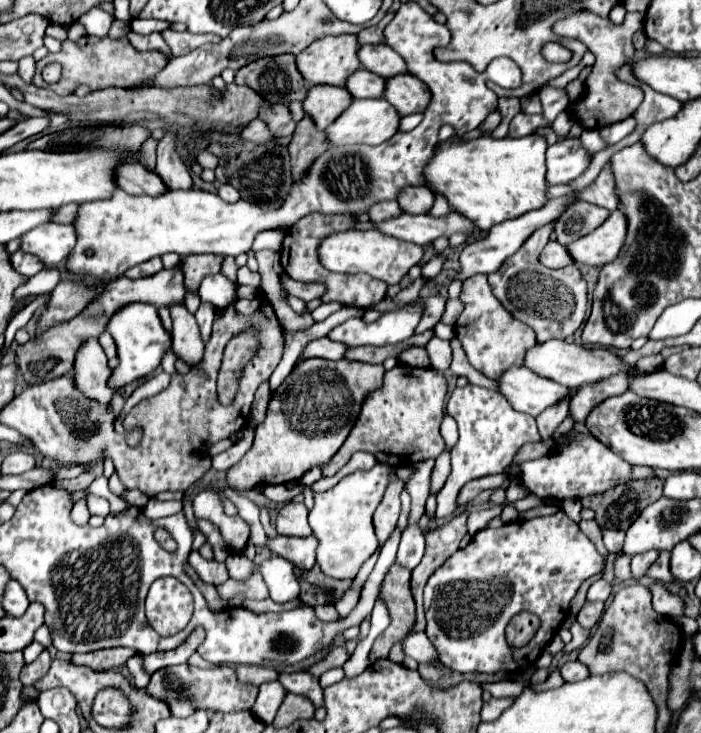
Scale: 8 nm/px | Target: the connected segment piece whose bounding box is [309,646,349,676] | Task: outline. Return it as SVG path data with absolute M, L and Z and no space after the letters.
M335 646L335 648L329 650L329 654L327 654L323 660L319 660L317 664L313 664L313 666L309 668L309 672L311 672L313 676L321 676L321 674L323 674L325 670L329 670L329 668L343 666L343 664L347 662L347 658L349 658L349 652L347 652L343 646Z

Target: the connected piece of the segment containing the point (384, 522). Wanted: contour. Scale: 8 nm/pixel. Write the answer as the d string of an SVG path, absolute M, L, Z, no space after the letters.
M393 480L389 484L381 504L375 510L373 524L375 524L375 534L377 534L379 544L385 544L385 540L391 536L391 532L393 532L393 528L397 524L397 518L399 518L399 512L401 512L401 502L399 502L401 488L403 488L403 482Z

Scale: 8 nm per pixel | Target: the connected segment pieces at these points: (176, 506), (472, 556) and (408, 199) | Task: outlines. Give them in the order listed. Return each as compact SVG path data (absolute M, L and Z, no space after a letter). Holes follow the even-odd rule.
M149 500L149 504L143 508L143 514L149 520L157 520L157 518L165 518L171 514L181 512L181 502L171 500L171 502L159 502L159 500Z
M563 510L553 516L539 516L533 520L517 520L501 528L485 528L477 532L471 542L457 550L437 568L425 586L425 618L427 638L435 646L439 660L457 672L511 672L523 674L535 664L547 648L555 632L569 616L569 602L579 590L581 582L603 568L603 556L595 550L593 542L579 530ZM519 612L533 612L541 620L539 632L523 648L509 648L505 640L507 622Z
M409 186L401 190L401 196L397 196L397 202L399 202L399 208L407 214L425 214L433 206L435 198L429 192L429 188Z

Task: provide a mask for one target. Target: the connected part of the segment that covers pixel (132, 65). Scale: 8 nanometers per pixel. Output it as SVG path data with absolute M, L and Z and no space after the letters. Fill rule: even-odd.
M83 36L79 42L65 40L59 54L47 54L43 60L39 60L37 72L33 76L33 84L39 88L51 88L61 96L71 94L81 84L89 86L91 90L103 90L109 86L127 88L131 84L139 84L143 80L153 78L157 72L161 72L165 68L165 64L167 64L167 58L161 52L137 52L127 38L121 38L121 40L101 38L99 40L95 36ZM51 62L61 64L61 78L55 84L45 84L41 78L41 70Z

